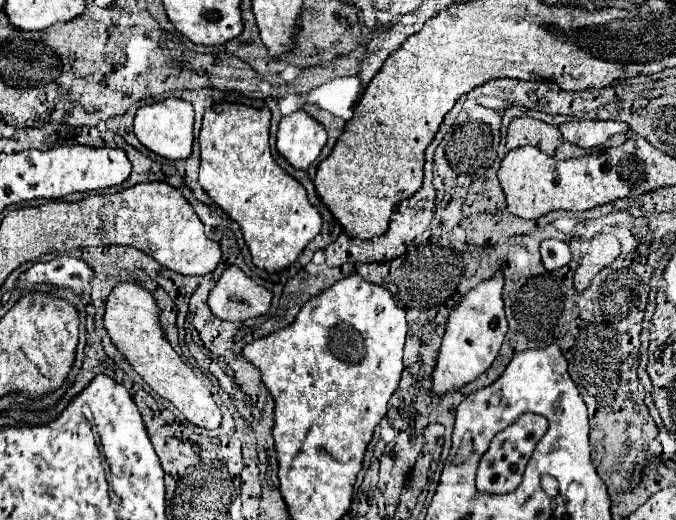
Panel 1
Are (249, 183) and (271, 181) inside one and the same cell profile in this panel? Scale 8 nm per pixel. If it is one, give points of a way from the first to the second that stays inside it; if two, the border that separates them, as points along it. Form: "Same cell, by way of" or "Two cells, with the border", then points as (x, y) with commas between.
Same cell, by way of (262, 186)

